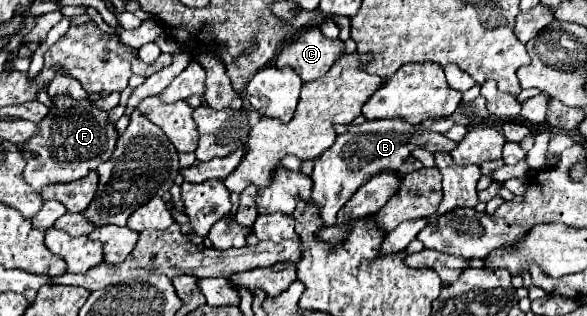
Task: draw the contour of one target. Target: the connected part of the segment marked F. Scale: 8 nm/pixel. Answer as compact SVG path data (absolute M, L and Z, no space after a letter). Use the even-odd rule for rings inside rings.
M59 94L51 98L53 106L47 116L37 124L37 132L21 144L21 152L27 160L27 168L23 172L27 184L31 184L37 192L41 192L47 184L63 184L69 180L81 180L91 170L113 154L119 132L113 122L107 120L107 112L97 108L91 100L73 100L69 94Z

